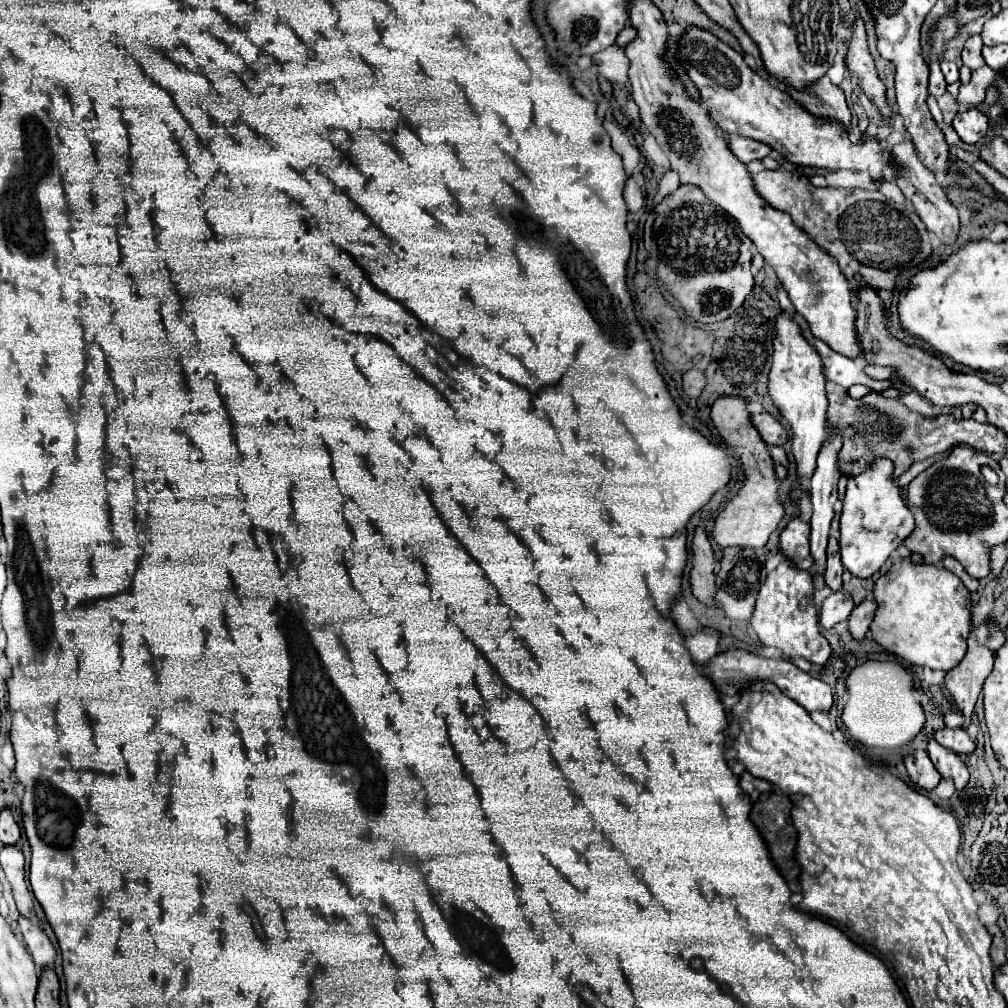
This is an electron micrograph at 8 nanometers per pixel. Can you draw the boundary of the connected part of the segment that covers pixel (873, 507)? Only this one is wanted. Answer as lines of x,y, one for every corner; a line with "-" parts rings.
877,458
867,472
849,478
847,494
843,500
843,512
841,512
841,562
845,570
849,570
853,576
869,578
873,572
877,572
891,552
913,532
913,514
909,512
905,500
901,498
897,480
891,478
895,469
894,463
887,458

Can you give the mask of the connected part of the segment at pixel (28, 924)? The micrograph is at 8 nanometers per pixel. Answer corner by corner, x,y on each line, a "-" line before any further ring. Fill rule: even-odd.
23,916
19,918
19,930
25,938
27,950
33,956
35,966
37,968
49,966
55,960
55,948
51,944
51,940
47,938
47,934
37,924
33,924
29,918
23,918

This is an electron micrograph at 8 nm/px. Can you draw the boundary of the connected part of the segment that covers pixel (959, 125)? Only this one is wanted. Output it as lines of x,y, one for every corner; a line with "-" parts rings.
969,108
953,120
953,128
957,130
957,134
963,142
975,144
981,138
985,138
985,134
989,130
989,118
983,112
979,112
975,108

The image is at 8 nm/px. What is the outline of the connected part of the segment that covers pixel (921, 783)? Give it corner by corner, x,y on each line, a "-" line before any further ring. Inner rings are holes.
917,750
915,754
909,754
905,758
905,768
907,768
907,774
909,774
911,782
921,790
931,792
941,780
939,772
935,770
933,762
929,760
927,752
923,752
923,750

